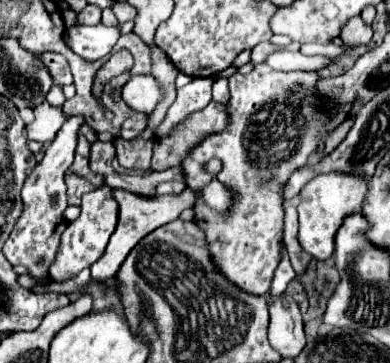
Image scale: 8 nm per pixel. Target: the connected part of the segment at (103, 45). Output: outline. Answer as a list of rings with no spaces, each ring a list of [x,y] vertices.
[[[102,23],[94,27],[76,25],[66,29],[66,45],[84,61],[98,61],[100,57],[108,55],[118,37],[118,27],[104,27]]]

